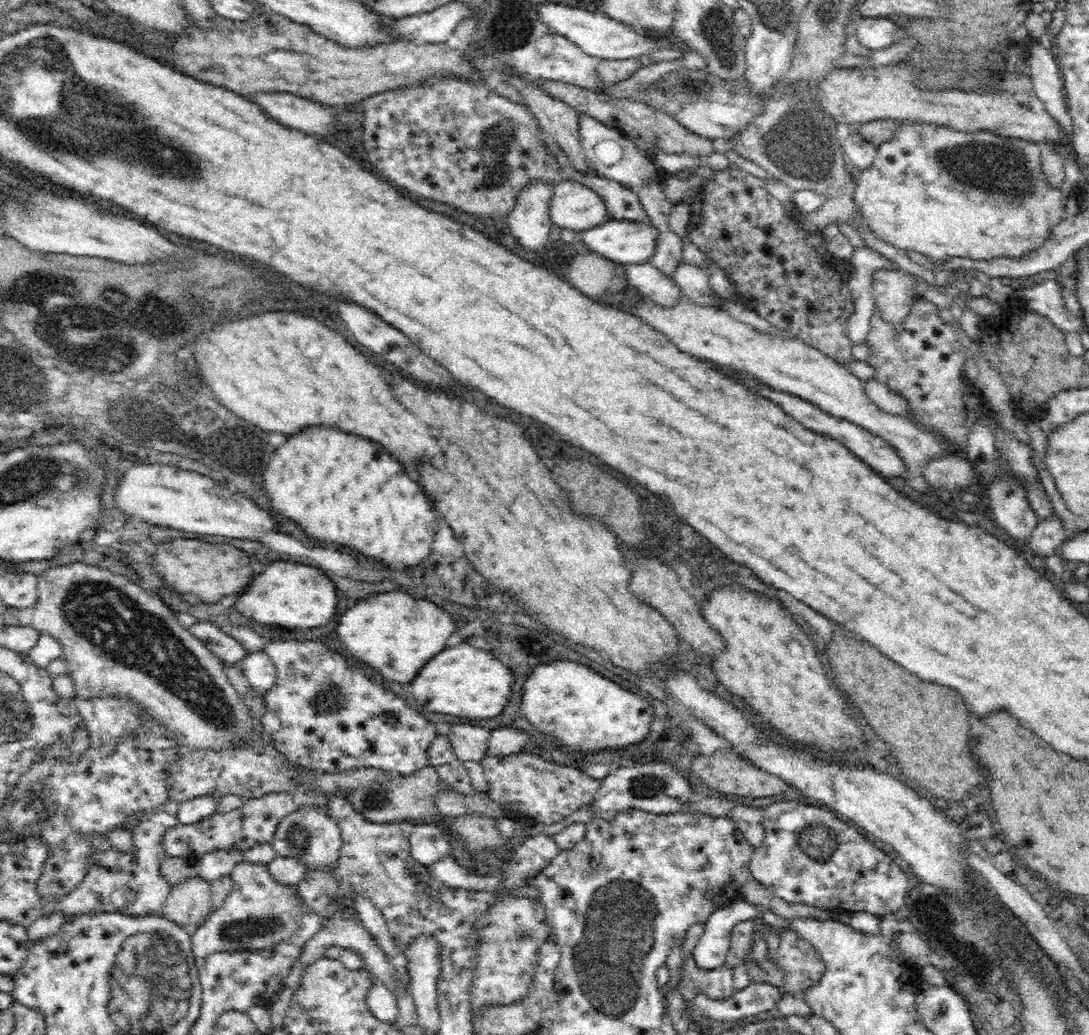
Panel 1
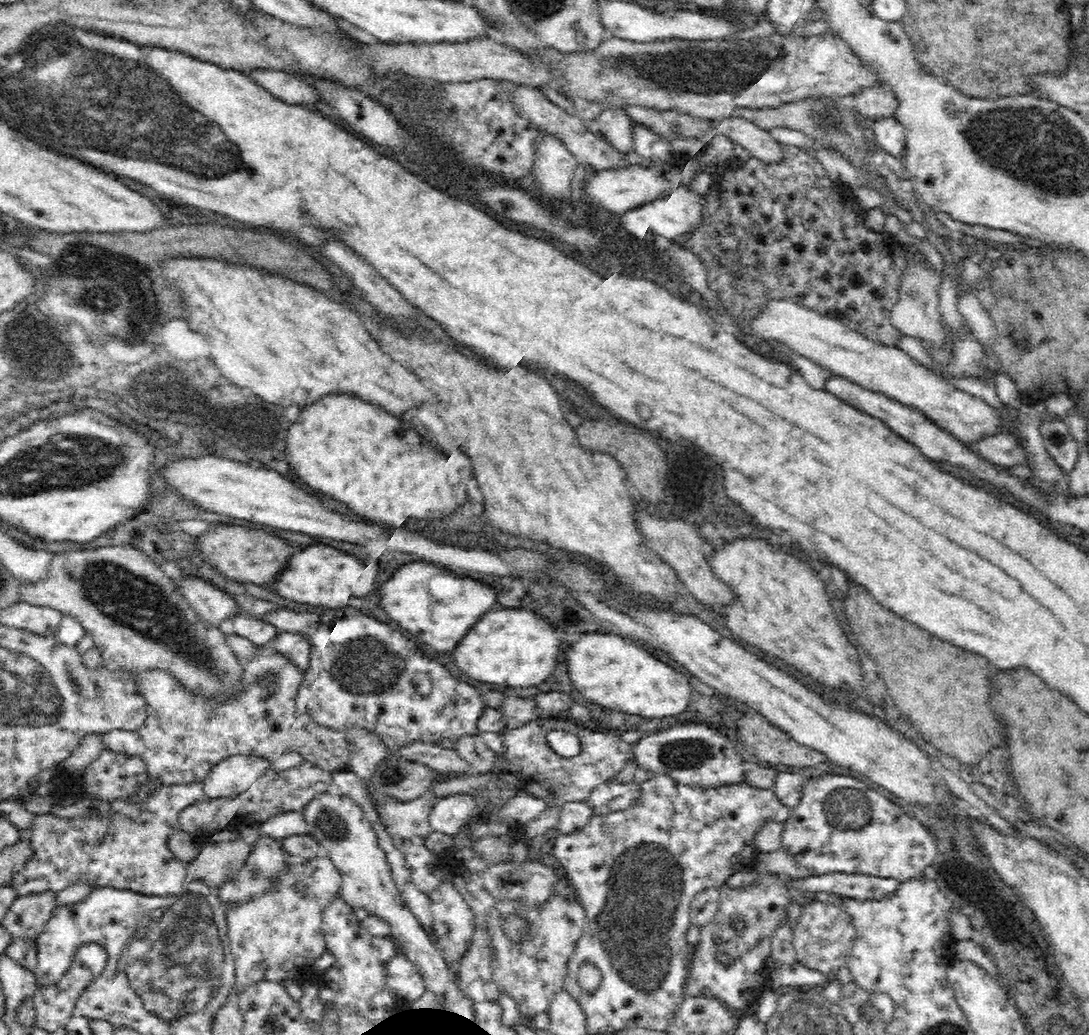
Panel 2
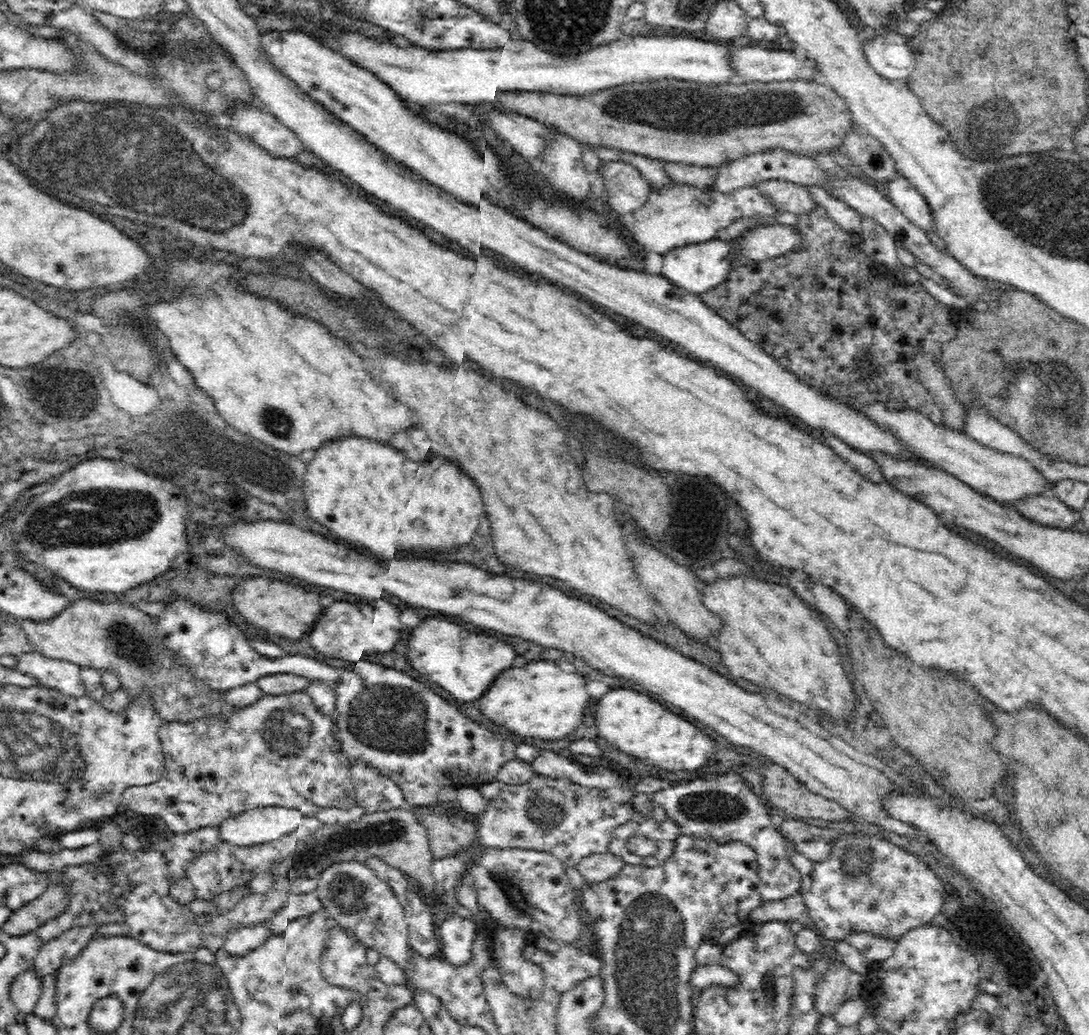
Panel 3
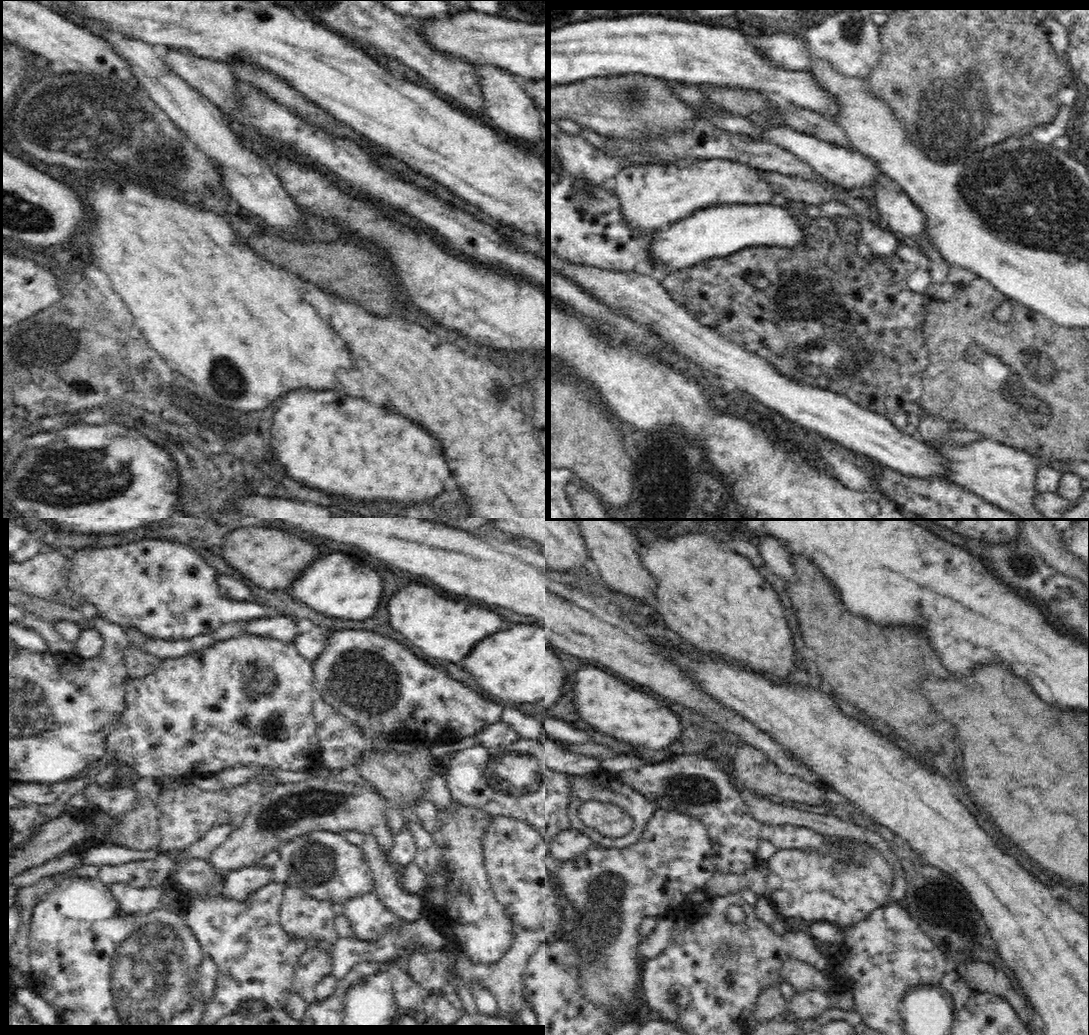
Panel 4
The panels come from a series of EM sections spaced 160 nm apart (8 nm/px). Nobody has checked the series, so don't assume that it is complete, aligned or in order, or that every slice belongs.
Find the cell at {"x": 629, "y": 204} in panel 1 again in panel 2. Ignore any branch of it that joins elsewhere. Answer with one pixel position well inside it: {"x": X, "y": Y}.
{"x": 593, "y": 151}

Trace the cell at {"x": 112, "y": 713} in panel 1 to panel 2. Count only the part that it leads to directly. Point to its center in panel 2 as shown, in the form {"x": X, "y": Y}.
{"x": 184, "y": 741}

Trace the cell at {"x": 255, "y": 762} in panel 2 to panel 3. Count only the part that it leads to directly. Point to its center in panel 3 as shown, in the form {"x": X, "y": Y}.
{"x": 263, "y": 825}

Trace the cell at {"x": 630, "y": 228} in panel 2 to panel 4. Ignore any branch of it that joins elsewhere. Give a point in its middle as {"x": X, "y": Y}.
{"x": 714, "y": 233}

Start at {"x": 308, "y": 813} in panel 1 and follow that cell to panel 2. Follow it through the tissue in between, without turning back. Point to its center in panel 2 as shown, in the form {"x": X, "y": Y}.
{"x": 341, "y": 823}

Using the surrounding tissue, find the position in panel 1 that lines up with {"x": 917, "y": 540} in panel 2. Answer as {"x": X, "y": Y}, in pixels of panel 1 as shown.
{"x": 889, "y": 570}

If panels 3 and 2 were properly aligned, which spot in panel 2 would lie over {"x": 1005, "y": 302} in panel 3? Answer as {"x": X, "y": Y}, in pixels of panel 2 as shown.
{"x": 995, "y": 249}

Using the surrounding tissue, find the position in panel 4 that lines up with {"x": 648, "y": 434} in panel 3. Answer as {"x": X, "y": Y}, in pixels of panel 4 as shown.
{"x": 615, "y": 419}

